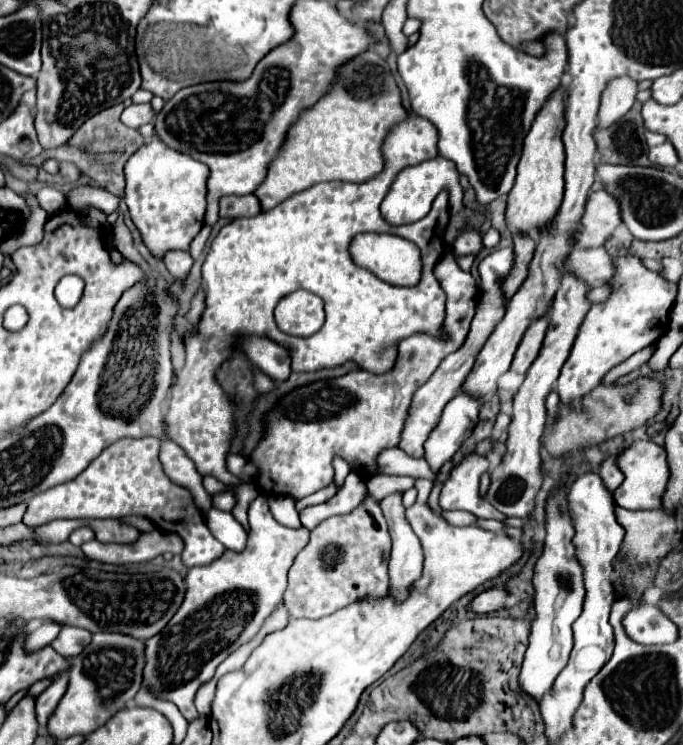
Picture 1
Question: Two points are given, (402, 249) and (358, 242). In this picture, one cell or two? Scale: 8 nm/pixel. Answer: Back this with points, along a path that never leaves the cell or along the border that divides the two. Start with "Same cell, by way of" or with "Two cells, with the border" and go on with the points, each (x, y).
Same cell, by way of (374, 255)

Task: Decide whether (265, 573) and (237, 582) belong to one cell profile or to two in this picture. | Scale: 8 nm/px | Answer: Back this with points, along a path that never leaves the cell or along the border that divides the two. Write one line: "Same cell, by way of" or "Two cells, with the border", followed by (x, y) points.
Same cell, by way of (251, 577)

